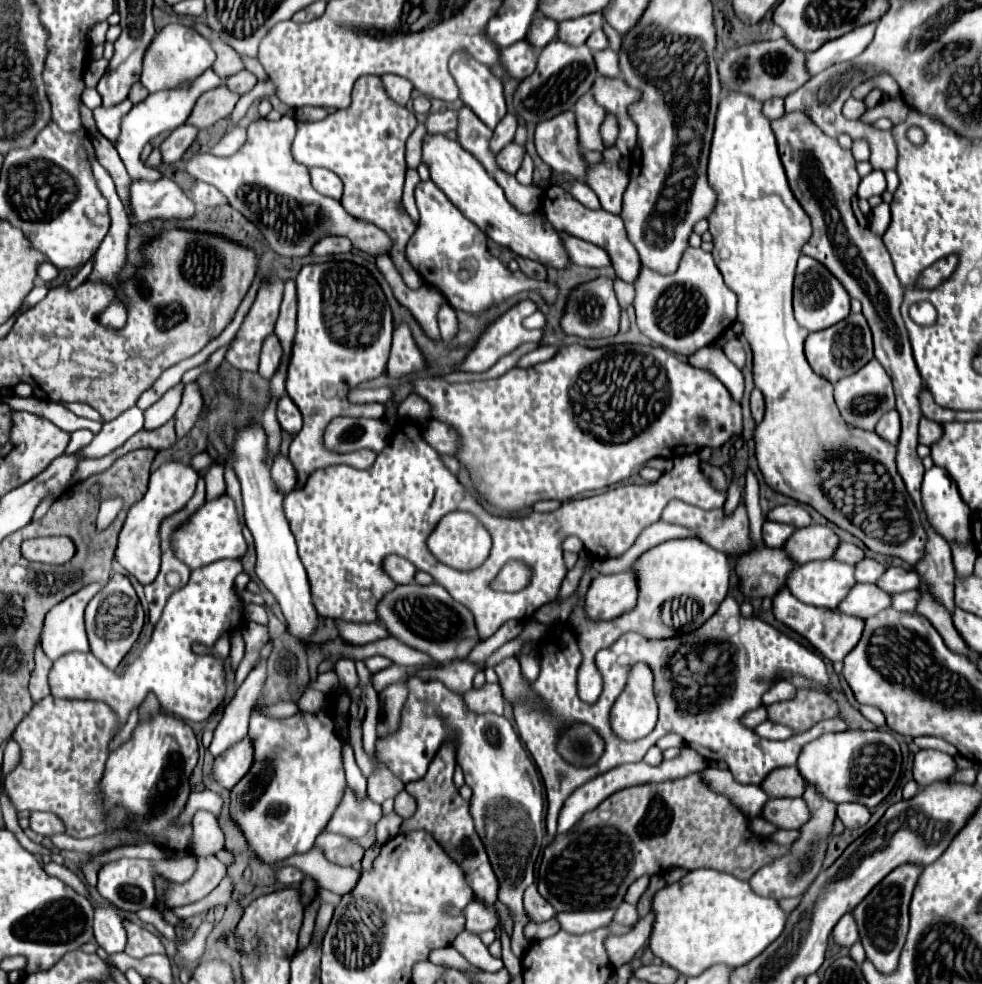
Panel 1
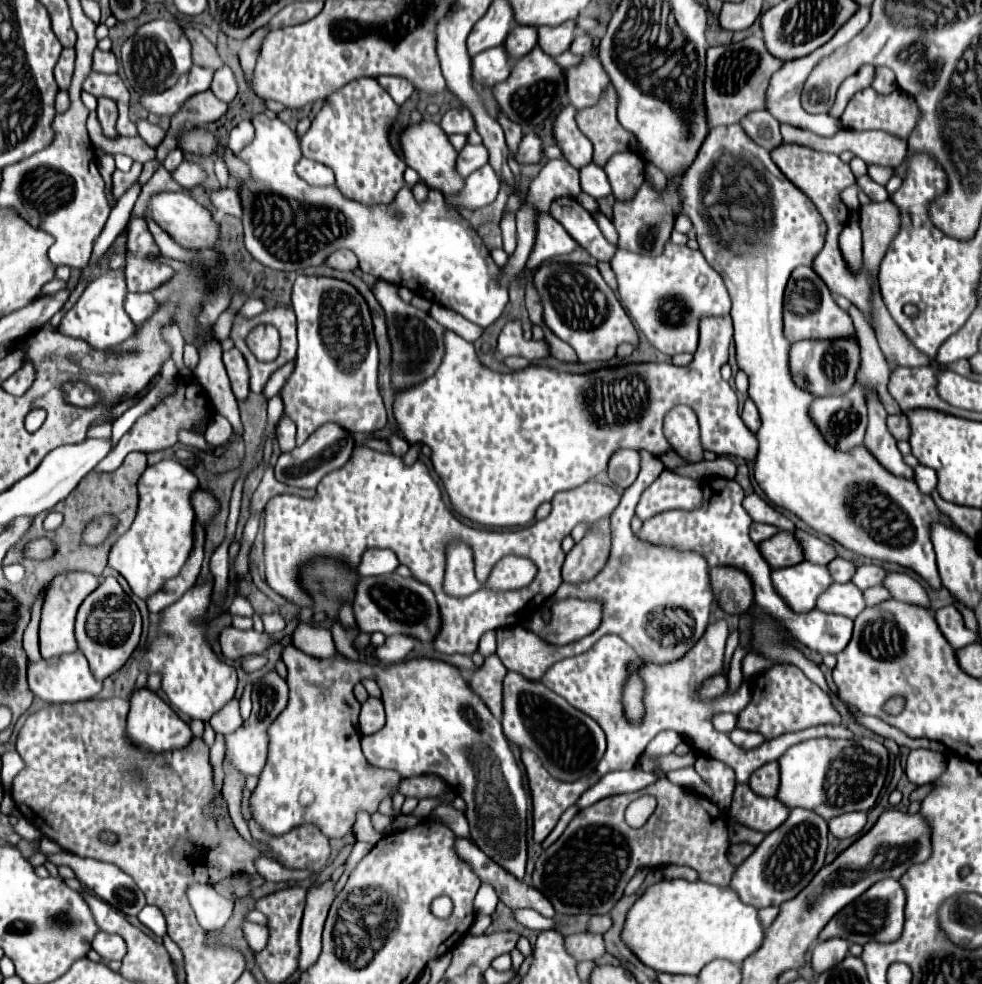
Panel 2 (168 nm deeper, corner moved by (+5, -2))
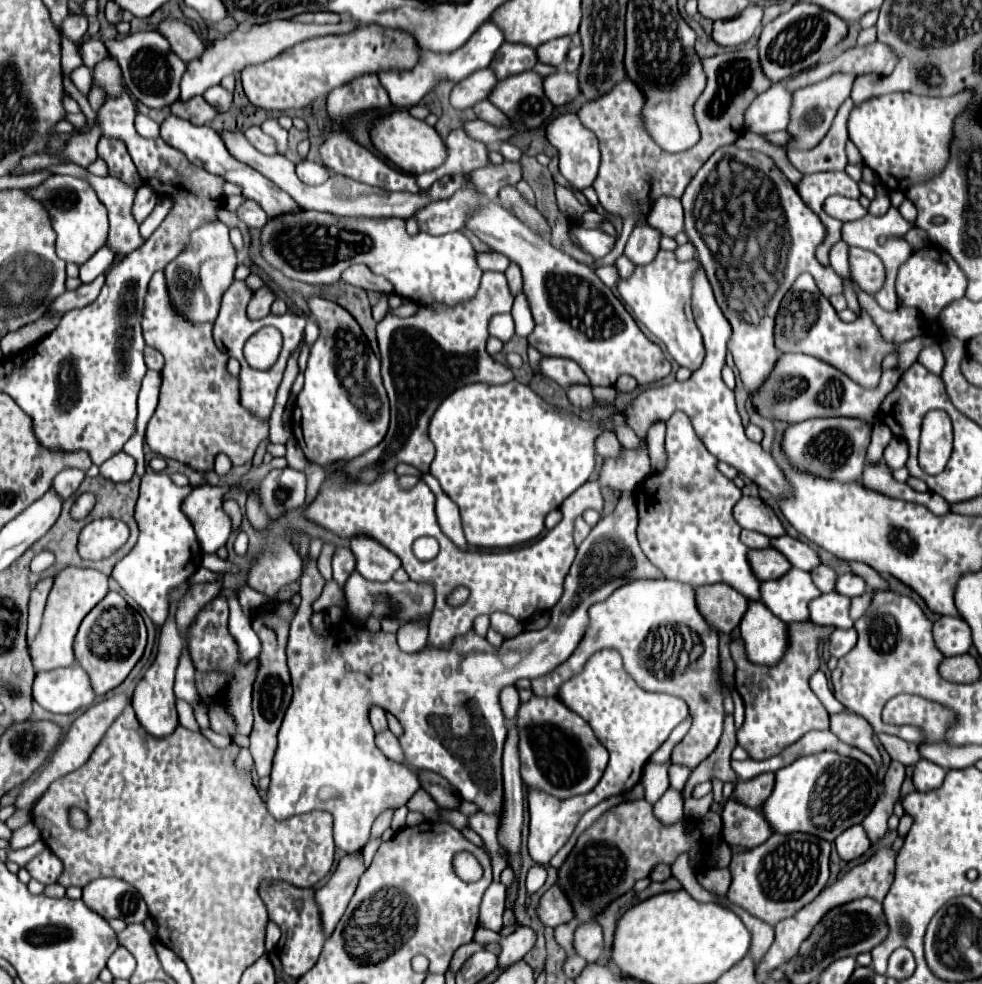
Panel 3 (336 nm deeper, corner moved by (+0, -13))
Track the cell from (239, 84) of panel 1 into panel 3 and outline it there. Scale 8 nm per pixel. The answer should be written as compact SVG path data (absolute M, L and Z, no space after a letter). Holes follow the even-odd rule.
M216 85L216 87L210 87L206 93L204 93L204 99L216 107L216 111L228 111L230 105L232 105L232 93L226 91L224 87Z

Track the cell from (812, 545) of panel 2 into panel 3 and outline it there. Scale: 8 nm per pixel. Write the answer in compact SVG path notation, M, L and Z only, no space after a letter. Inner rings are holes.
M790 535L774 537L772 539L772 549L780 551L790 561L792 567L798 567L802 571L810 571L810 569L820 565L818 555L806 543L798 541L798 539L792 539Z

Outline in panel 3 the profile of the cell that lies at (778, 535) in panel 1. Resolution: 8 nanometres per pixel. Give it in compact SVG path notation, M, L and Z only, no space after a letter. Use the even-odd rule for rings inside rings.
M742 531L740 533L740 541L748 547L748 549L766 549L770 545L770 539L766 535L760 535L756 531Z

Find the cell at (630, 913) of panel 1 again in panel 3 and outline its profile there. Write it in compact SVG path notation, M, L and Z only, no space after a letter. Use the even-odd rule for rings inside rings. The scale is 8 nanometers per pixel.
M596 921L594 923L580 923L574 931L574 949L588 963L598 961L598 957L602 955L602 949L604 949L602 927Z

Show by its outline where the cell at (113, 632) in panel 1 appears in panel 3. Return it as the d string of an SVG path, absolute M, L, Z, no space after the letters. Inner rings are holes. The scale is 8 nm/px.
M110 591L80 623L74 639L74 655L80 667L88 673L96 695L104 695L118 687L132 667L138 663L146 647L146 627L142 615L134 611L120 593Z

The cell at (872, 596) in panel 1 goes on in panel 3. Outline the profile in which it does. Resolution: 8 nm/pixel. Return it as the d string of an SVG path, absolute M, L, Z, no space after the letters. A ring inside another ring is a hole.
M832 591L812 599L812 603L808 605L808 611L810 611L810 619L818 625L834 625L838 629L852 629L854 621L848 617L848 607L850 607L850 599Z

